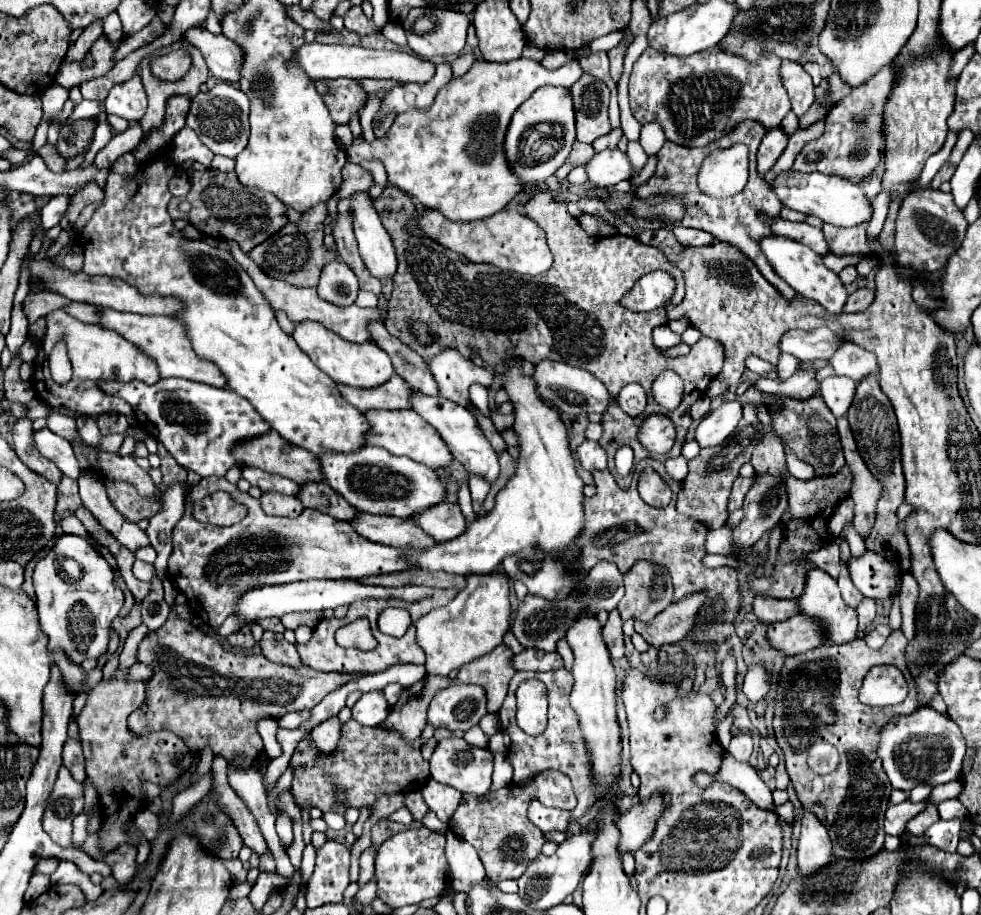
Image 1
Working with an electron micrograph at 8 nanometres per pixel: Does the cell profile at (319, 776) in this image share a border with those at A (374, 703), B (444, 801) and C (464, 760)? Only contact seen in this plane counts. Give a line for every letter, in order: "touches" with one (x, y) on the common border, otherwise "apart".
A: touches (365, 725)
B: touches (424, 783)
C: touches (428, 769)

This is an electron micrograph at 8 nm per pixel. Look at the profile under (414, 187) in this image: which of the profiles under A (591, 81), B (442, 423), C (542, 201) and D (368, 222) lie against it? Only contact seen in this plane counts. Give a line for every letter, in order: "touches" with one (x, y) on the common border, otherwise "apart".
A: touches (576, 81)
B: apart
C: touches (401, 189)
D: apart

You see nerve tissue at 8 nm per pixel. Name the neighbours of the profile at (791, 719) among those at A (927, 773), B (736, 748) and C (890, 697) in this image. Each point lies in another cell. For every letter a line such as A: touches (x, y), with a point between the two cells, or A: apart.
A: touches (877, 742)
B: apart
C: touches (882, 705)

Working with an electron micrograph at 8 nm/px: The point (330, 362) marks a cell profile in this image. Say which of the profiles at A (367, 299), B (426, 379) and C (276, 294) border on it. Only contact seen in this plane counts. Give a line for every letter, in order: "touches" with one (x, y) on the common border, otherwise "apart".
A: apart
B: touches (385, 353)
C: touches (332, 331)

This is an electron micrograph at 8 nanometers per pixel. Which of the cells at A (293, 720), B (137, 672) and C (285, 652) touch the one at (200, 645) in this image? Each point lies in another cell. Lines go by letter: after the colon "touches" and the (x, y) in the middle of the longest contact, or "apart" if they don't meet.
A: touches (293, 711)
B: touches (149, 667)
C: touches (277, 663)

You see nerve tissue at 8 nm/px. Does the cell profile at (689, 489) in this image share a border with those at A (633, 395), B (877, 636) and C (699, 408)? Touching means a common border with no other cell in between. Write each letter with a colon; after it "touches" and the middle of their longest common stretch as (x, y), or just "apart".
A: apart
B: apart
C: apart

